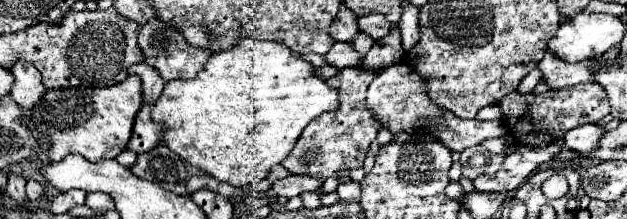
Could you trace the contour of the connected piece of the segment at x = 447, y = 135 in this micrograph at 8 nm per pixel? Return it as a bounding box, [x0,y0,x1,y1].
[366,63,506,153]

